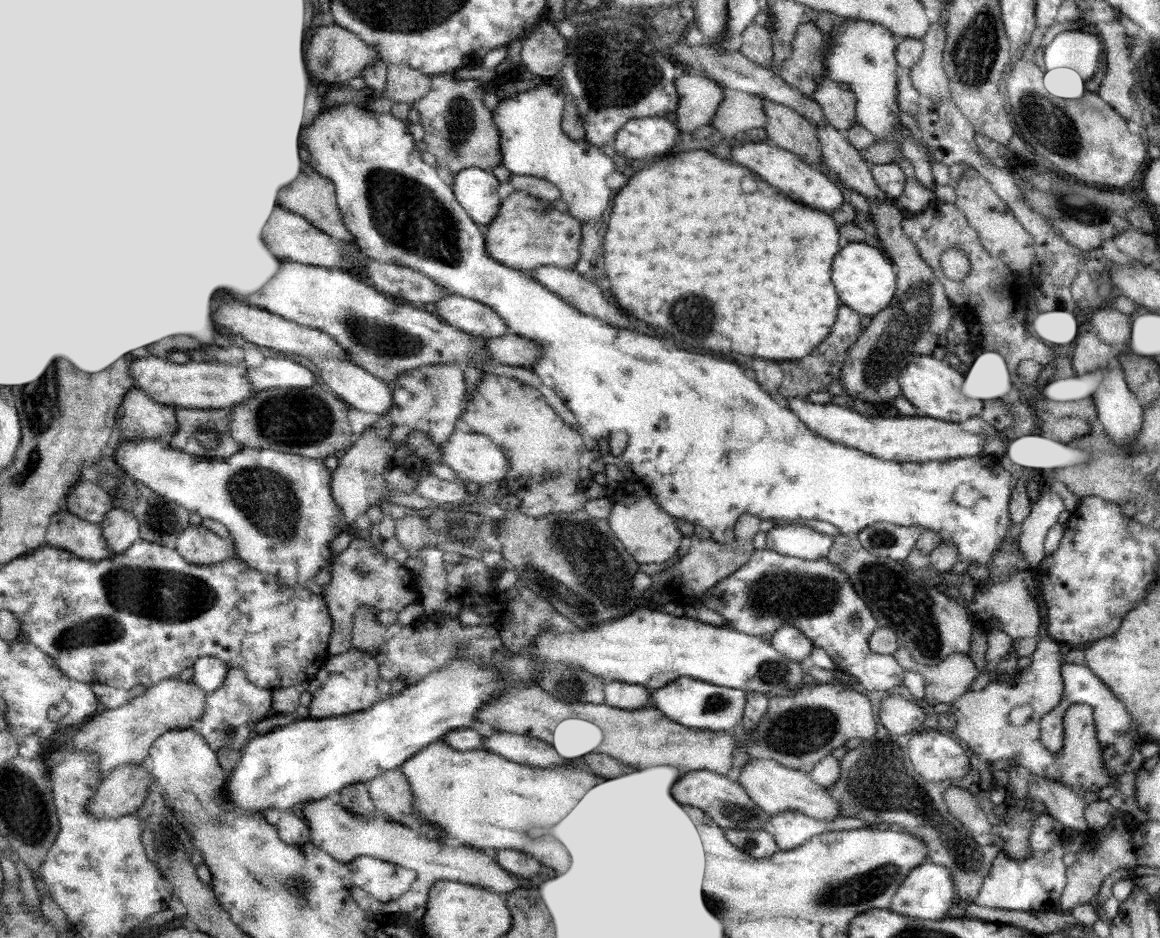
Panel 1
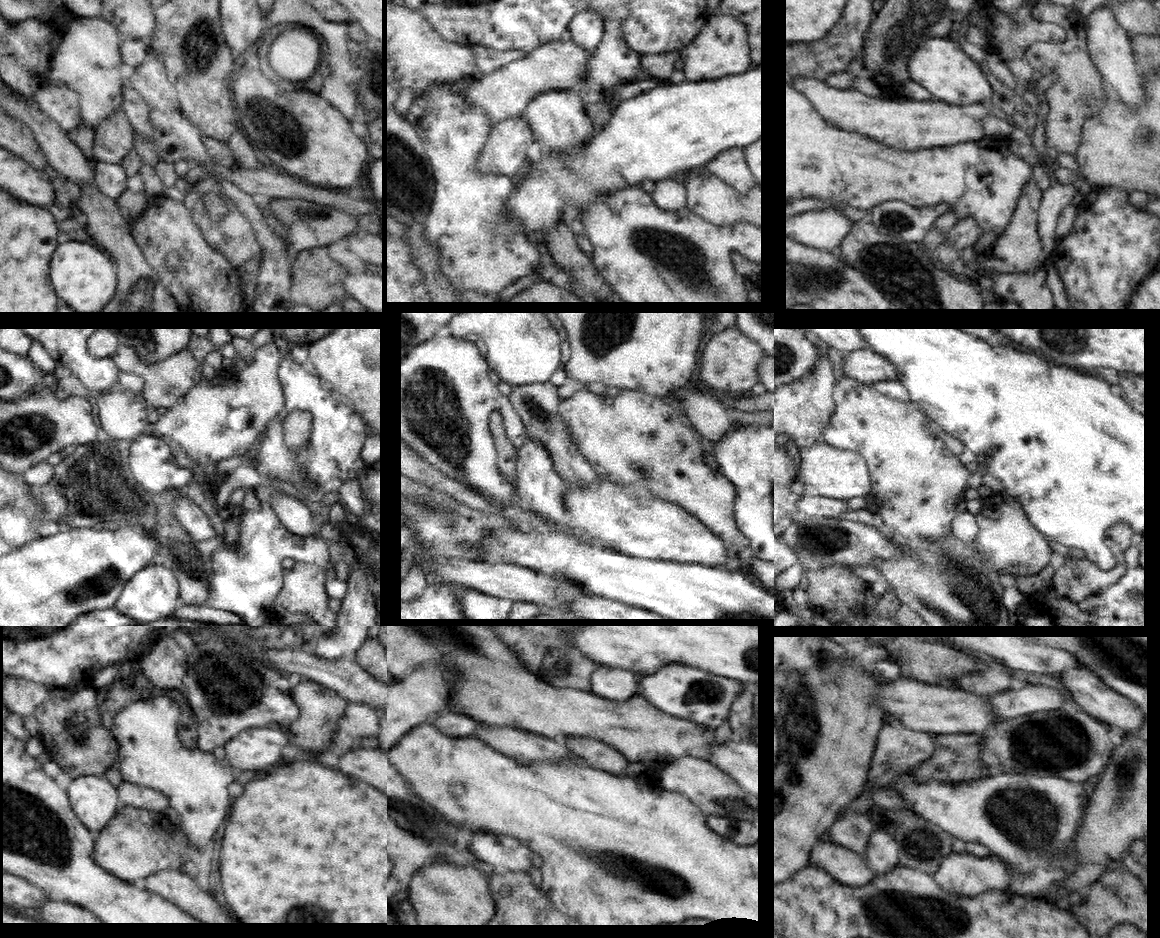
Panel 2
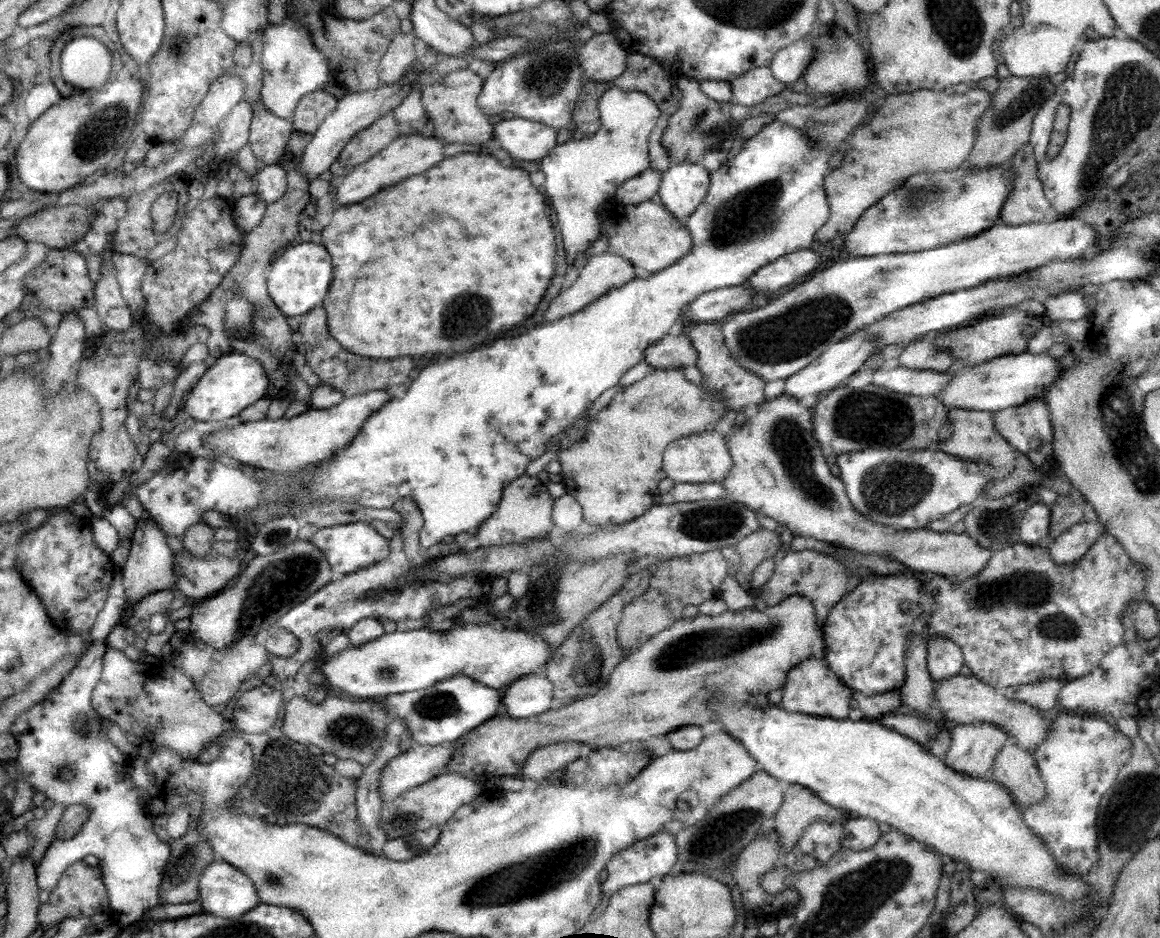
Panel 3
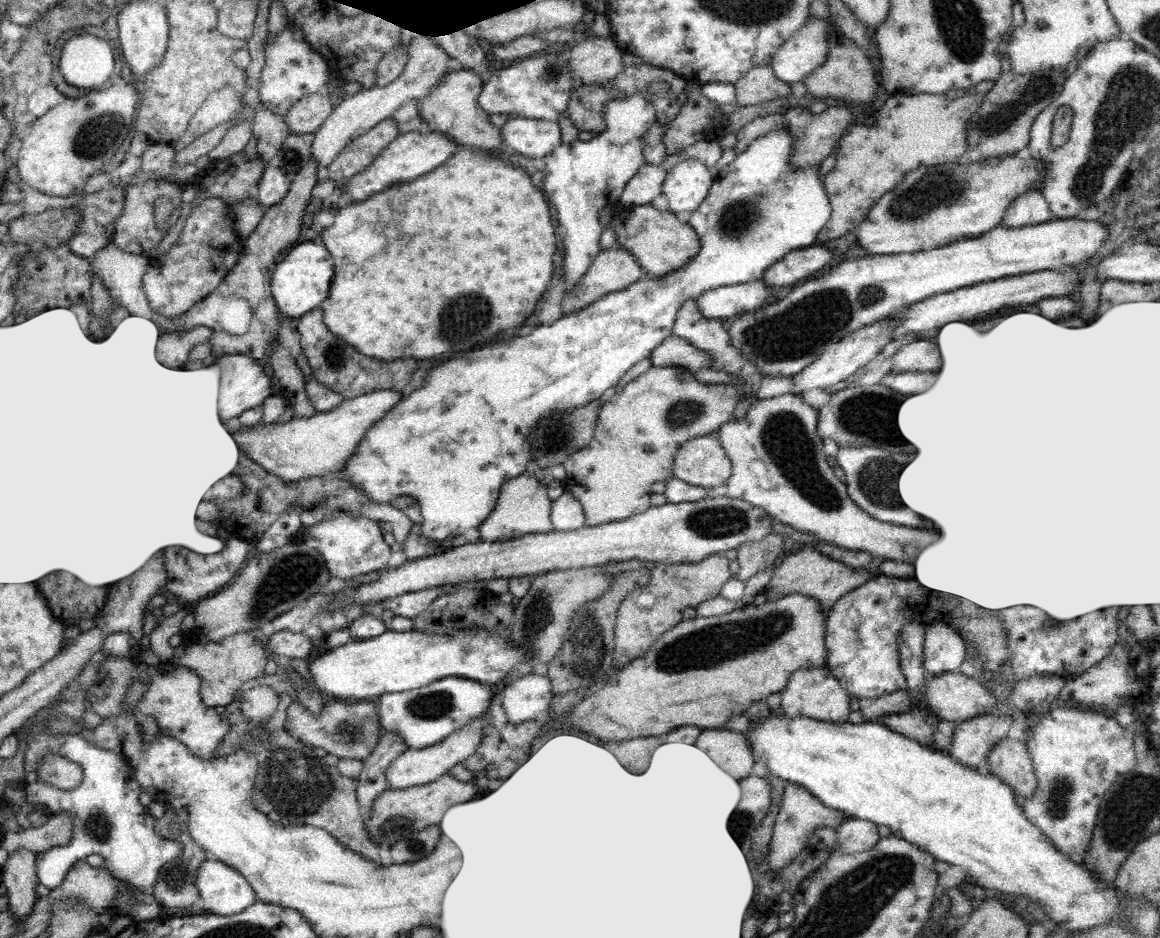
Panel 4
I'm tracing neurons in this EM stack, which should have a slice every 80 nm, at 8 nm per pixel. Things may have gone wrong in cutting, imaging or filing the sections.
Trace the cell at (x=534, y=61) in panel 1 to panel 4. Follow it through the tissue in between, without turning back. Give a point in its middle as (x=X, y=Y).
(x=596, y=61)

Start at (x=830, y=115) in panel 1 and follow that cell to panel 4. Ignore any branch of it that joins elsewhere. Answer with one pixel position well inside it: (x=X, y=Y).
(x=306, y=115)

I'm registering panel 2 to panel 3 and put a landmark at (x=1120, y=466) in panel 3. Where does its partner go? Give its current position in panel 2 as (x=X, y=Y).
(x=799, y=790)

